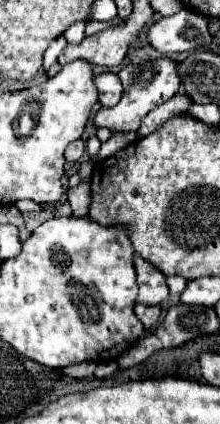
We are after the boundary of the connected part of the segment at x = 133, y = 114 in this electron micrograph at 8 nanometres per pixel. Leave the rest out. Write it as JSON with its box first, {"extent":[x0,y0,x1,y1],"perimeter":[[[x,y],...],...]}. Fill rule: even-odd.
{"extent":[94,57,180,131],"perimeter":[[[160,57],[156,61],[144,61],[138,65],[126,65],[118,71],[118,77],[124,87],[122,97],[114,107],[104,107],[96,113],[94,117],[96,127],[108,127],[112,131],[136,131],[140,127],[140,121],[154,107],[158,107],[160,103],[176,95],[180,87],[180,75],[176,71],[176,61],[170,57]]]}

